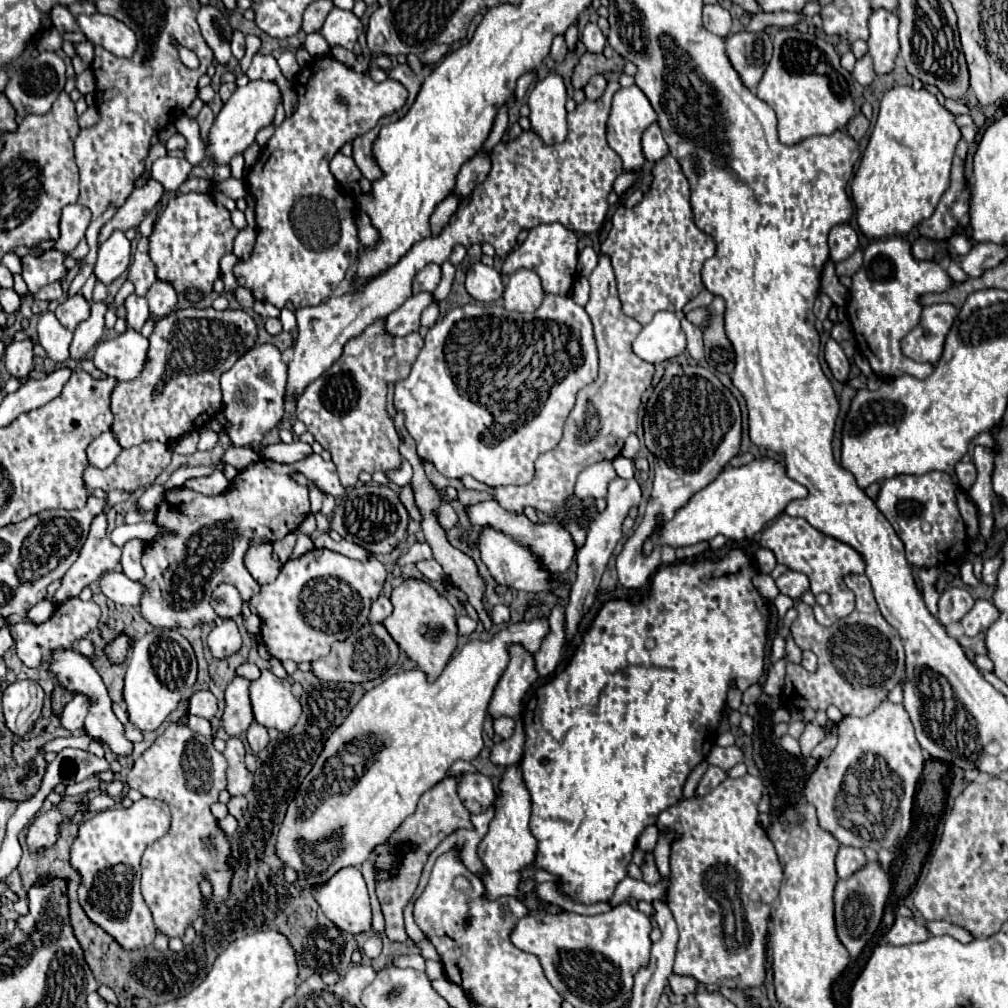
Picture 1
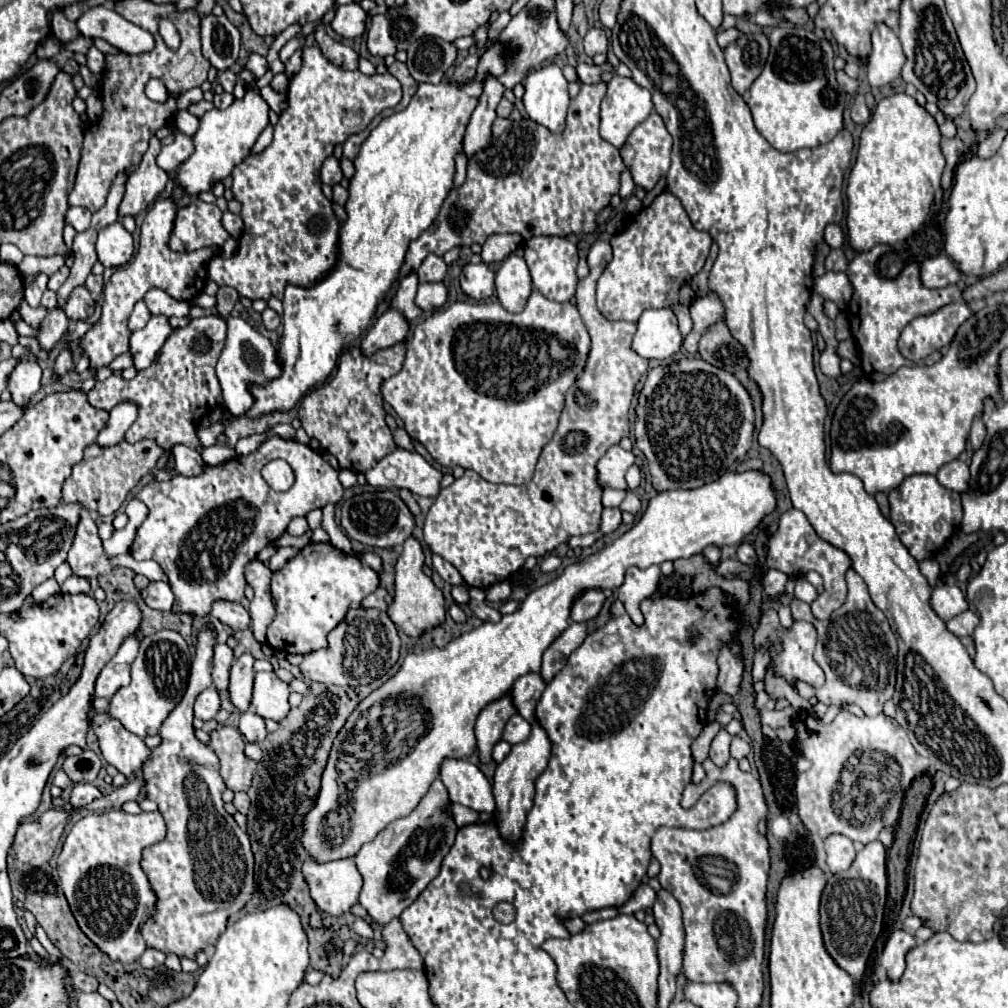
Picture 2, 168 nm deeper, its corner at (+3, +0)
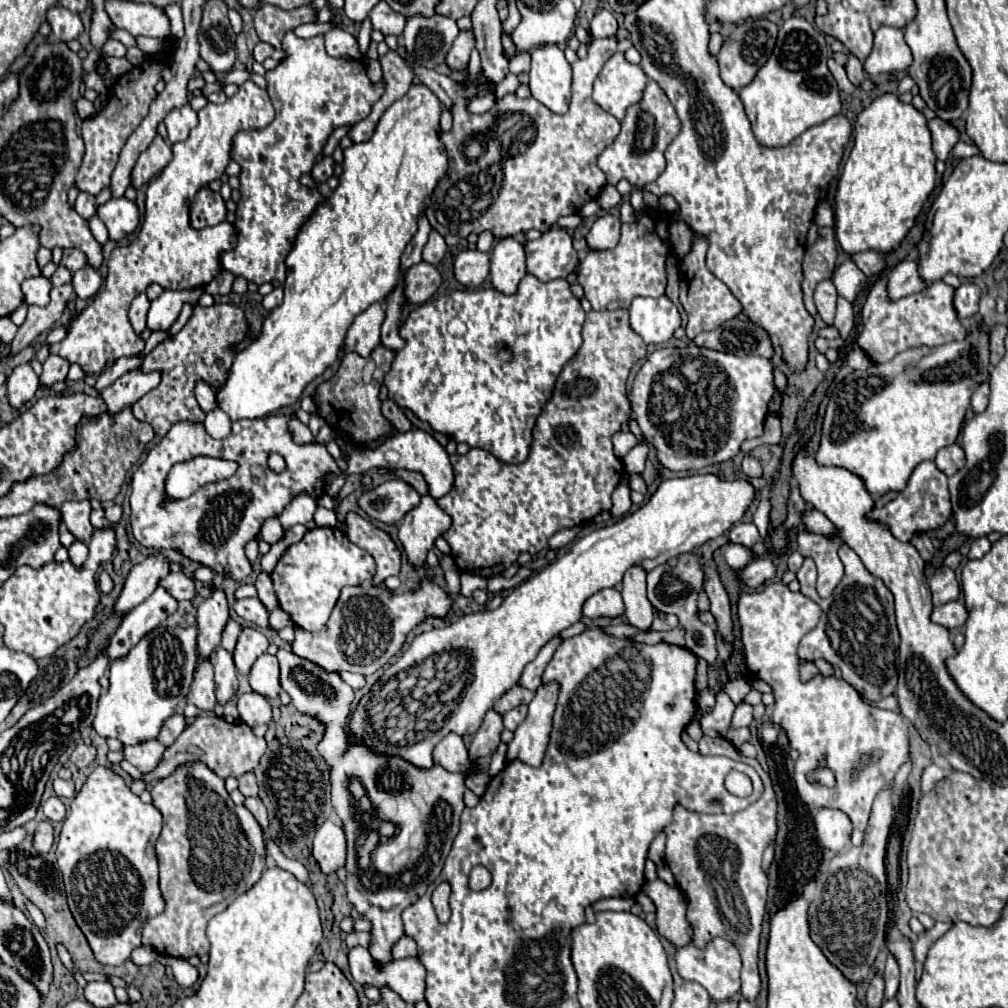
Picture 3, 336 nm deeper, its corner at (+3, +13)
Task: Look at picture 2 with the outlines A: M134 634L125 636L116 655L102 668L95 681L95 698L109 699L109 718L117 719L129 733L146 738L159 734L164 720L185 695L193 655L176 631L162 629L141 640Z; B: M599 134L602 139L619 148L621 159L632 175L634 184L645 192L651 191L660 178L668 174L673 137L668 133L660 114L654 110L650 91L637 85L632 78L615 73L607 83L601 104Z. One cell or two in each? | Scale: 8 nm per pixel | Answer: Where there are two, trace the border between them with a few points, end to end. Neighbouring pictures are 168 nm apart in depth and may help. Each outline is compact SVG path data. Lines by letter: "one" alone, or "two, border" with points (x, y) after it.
A: two, border (141, 640), (130, 666), (129, 683), (122, 686), (110, 699)
B: two, border (653, 109), (632, 129), (618, 147)

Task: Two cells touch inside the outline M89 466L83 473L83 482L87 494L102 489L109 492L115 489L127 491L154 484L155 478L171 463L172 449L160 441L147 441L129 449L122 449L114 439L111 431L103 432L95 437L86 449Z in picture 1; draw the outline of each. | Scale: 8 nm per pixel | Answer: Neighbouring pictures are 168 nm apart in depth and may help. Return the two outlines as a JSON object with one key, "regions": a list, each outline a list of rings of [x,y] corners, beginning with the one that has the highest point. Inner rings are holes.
{"regions":[[[[111,431],[103,432],[95,437],[86,449],[89,466],[103,470],[114,463],[122,447],[118,445]]],[[[147,441],[129,449],[122,449],[114,463],[107,469],[99,470],[93,466],[87,467],[83,473],[86,492],[92,494],[92,491],[96,489],[102,489],[106,492],[120,489],[130,494],[139,487],[145,488],[154,484],[155,478],[171,463],[171,456],[170,446],[160,443],[160,441]]]]}

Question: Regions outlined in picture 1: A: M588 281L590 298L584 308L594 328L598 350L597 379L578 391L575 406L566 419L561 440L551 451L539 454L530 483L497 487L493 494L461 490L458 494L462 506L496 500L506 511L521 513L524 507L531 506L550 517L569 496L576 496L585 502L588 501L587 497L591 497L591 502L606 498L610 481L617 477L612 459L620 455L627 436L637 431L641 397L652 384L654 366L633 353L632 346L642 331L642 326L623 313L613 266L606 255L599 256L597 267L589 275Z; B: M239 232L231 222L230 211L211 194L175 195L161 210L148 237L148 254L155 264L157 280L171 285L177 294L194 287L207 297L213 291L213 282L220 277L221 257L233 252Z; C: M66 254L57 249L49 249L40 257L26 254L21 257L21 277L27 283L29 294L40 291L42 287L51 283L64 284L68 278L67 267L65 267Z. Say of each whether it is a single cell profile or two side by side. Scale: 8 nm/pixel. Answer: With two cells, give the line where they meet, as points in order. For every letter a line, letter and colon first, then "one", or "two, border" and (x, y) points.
A: two, border (611, 460), (599, 460), (587, 466), (574, 482), (574, 495)
B: one
C: one

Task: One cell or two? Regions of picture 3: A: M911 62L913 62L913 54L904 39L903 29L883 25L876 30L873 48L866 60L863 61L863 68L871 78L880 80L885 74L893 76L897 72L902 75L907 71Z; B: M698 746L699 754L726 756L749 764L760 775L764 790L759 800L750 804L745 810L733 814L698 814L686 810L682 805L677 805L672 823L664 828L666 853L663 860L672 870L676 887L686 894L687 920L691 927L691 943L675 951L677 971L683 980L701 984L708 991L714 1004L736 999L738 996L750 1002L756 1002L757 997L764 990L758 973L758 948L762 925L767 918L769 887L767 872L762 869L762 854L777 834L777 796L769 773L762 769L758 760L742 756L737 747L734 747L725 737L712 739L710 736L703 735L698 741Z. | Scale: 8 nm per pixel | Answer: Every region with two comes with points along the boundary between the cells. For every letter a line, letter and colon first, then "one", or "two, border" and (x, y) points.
A: one
B: two, border (691, 942), (702, 948), (719, 936), (734, 944), (741, 962), (739, 995)

